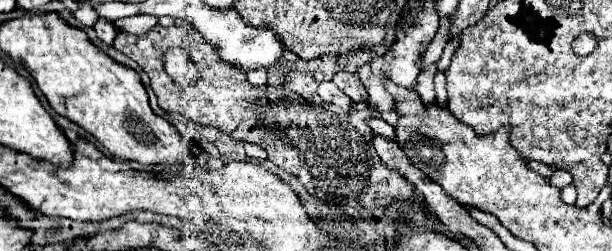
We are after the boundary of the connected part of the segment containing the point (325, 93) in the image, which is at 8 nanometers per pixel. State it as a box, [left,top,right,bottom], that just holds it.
[318,82,356,112]

